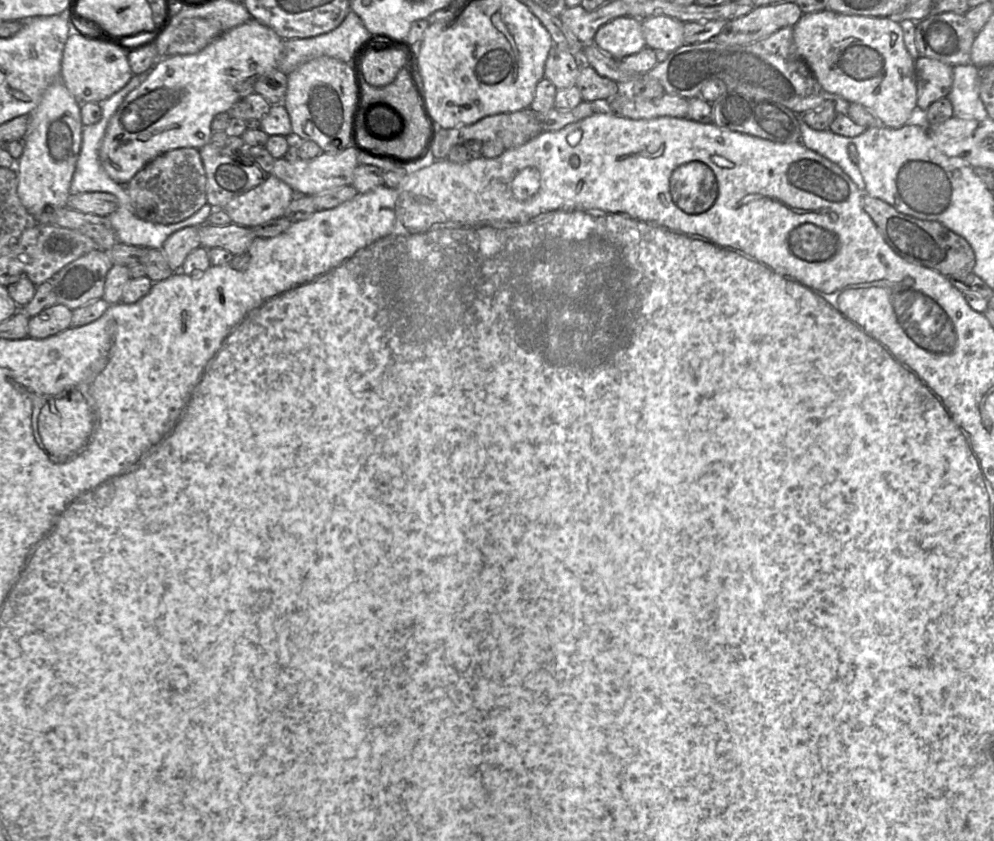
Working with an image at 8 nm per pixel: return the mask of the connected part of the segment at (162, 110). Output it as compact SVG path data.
M251 18L222 33L198 53L173 55L160 60L146 80L125 97L108 123L99 151L105 172L126 187L135 174L157 156L177 148L200 149L208 144L214 116L227 112L237 101L255 92L256 80L278 69L282 51L283 39L273 29Z

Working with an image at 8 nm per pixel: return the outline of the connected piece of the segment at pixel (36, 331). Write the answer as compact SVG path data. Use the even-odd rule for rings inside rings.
M55 304L29 319L29 337L43 339L71 327L72 310Z

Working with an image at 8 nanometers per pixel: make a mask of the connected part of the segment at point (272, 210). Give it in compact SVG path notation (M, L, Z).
M269 175L263 183L233 198L222 209L230 216L233 223L244 227L256 227L283 217L295 197L294 190L288 184L274 175Z

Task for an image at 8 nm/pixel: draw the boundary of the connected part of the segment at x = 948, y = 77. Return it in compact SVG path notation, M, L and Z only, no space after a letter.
M919 56L915 59L917 106L926 111L935 101L947 97L953 83L953 66Z

